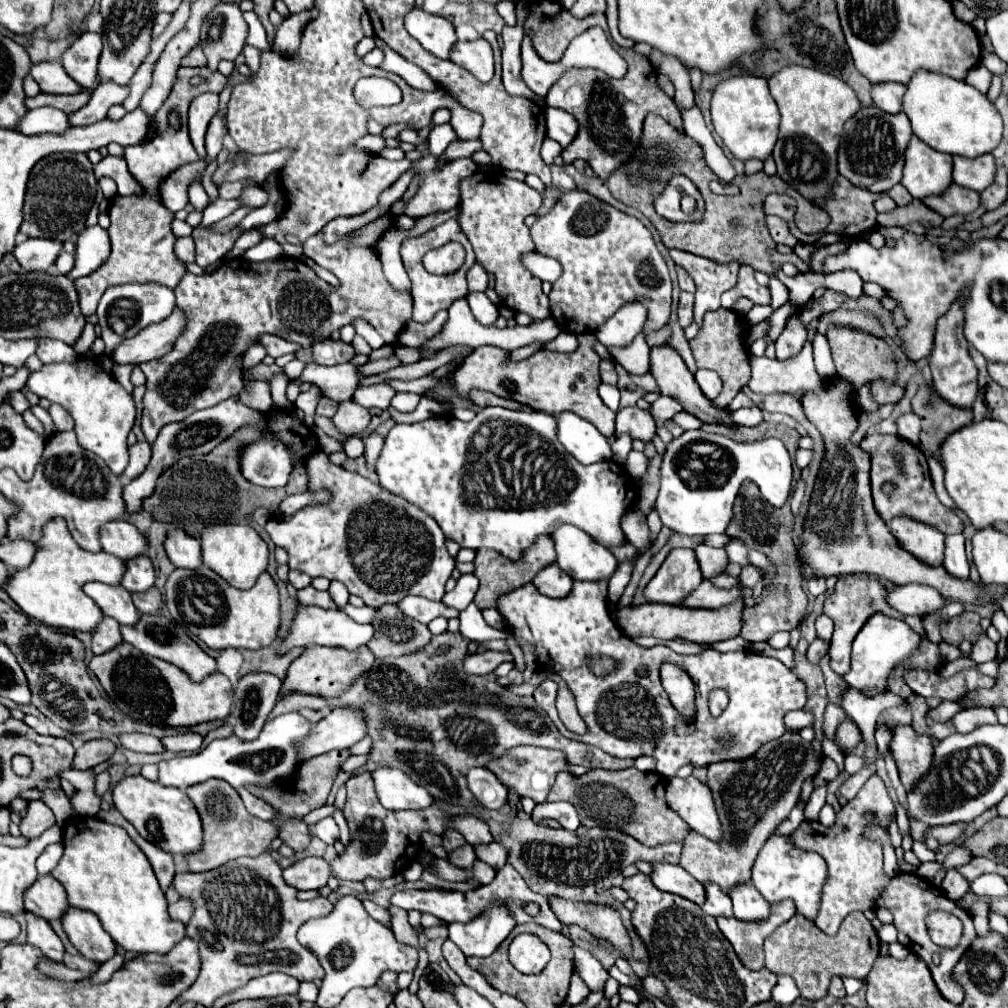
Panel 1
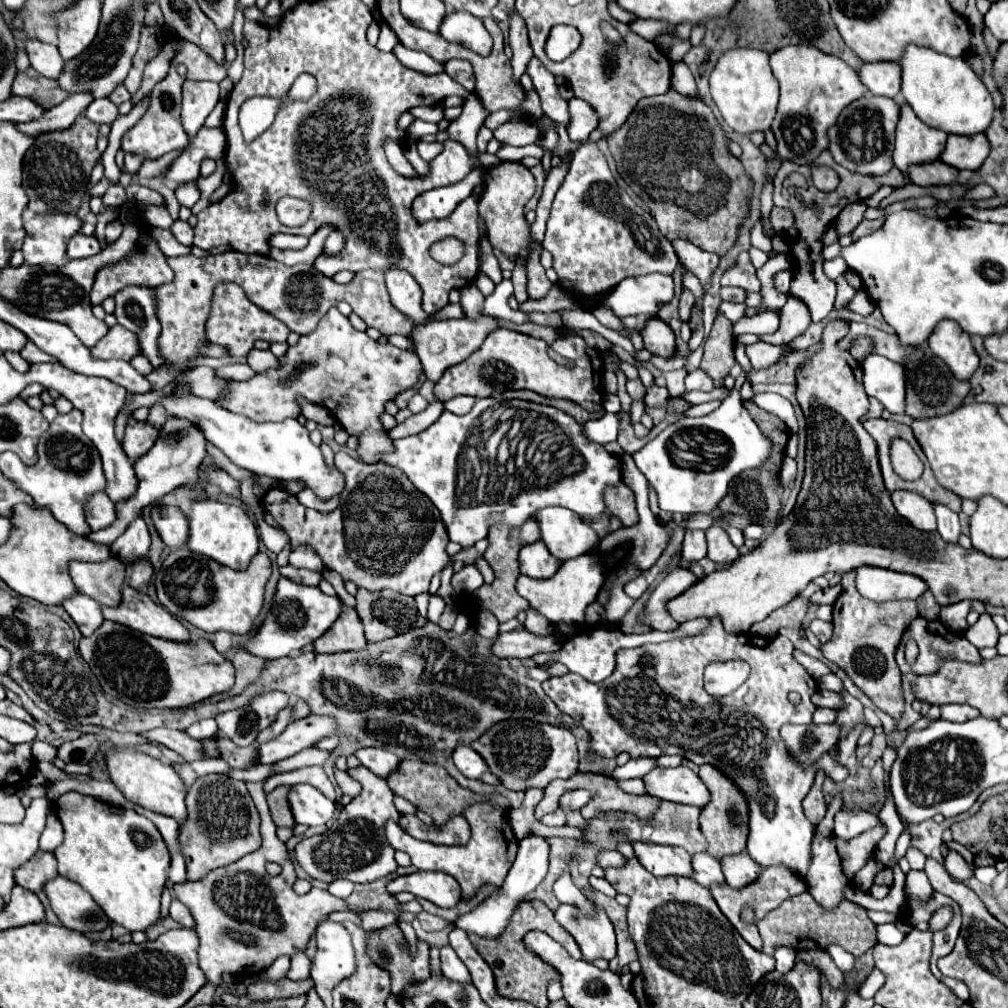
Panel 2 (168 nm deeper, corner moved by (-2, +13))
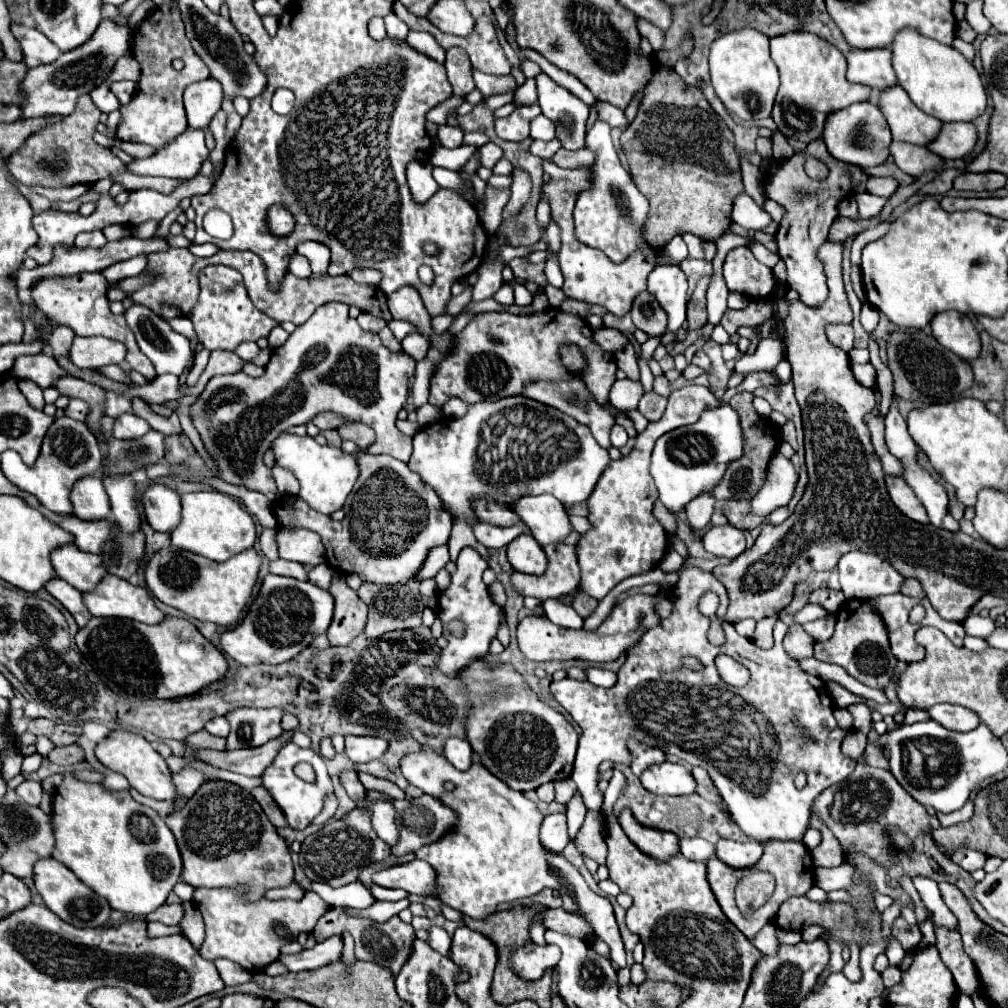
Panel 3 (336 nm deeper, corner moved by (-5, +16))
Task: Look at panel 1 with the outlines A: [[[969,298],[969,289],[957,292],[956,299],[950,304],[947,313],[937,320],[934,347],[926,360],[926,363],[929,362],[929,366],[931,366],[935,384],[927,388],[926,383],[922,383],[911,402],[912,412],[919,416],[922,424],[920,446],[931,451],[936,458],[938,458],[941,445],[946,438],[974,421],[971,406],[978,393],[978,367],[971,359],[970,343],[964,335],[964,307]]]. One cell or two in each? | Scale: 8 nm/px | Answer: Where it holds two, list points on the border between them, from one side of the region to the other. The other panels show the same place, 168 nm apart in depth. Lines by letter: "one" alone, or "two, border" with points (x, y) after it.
A: two, border (933, 387), (940, 397), (954, 407), (970, 409)

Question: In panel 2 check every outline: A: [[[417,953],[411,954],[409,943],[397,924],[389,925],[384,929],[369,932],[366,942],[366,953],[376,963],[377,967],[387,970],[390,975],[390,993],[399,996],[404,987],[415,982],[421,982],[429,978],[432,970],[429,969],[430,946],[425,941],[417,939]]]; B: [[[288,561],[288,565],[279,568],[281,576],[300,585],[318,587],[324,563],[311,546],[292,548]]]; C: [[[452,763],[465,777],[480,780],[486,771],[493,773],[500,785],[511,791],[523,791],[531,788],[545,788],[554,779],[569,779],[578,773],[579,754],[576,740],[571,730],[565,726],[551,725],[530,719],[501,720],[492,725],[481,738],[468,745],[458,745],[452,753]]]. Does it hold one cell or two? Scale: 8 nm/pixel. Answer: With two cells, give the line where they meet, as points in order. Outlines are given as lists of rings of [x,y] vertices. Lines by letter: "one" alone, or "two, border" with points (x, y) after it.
A: one
B: two, border (288, 564), (304, 568), (320, 573)
C: two, border (470, 745), (481, 757), (488, 770)

